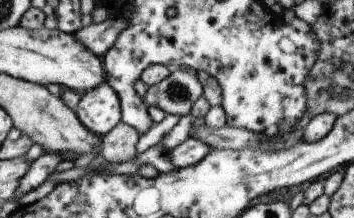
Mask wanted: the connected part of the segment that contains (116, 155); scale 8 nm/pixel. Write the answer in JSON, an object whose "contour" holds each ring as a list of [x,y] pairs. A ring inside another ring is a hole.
{"contour":[[[120,121],[101,137],[98,157],[107,164],[134,161],[138,156],[134,149],[138,137],[135,128]]]}

